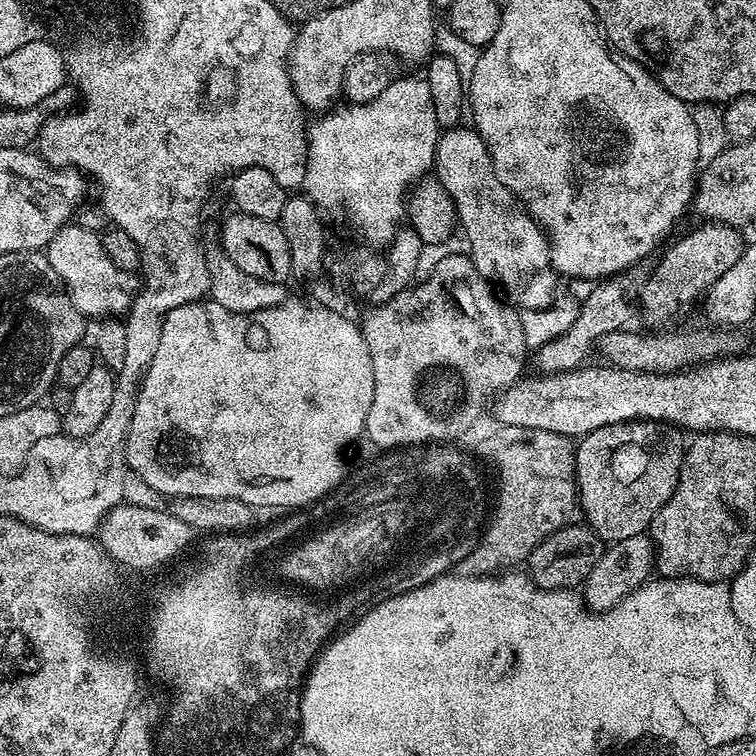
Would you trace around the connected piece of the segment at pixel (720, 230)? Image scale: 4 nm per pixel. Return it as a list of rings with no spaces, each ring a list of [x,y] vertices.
[[[709,223],[704,228],[696,228],[693,232],[688,232],[677,244],[672,244],[664,252],[664,257],[656,264],[656,269],[648,276],[648,281],[643,281],[638,292],[638,308],[642,313],[642,320],[648,324],[668,324],[679,312],[684,312],[707,288],[712,288],[720,279],[725,277],[735,269],[736,264],[744,257],[746,241],[743,240],[741,229],[733,228],[731,224]]]

